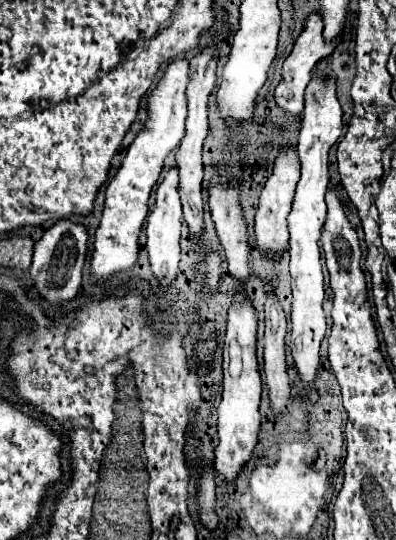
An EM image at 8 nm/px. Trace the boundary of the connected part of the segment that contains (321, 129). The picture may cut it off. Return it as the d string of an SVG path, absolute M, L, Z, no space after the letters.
M332 55L320 59L316 65L316 73L324 73L324 77L312 77L312 81L306 87L304 95L304 111L302 111L302 127L300 127L300 139L298 139L298 159L302 165L302 177L296 187L296 197L292 205L292 213L288 215L288 227L290 227L290 275L292 275L292 311L290 311L290 349L292 359L296 365L296 371L300 375L300 385L304 389L310 389L314 385L314 379L318 375L320 367L320 343L326 333L326 317L322 311L324 301L324 275L320 265L320 233L326 219L326 203L324 195L328 189L328 151L342 135L342 107L336 97L336 81L330 67Z

